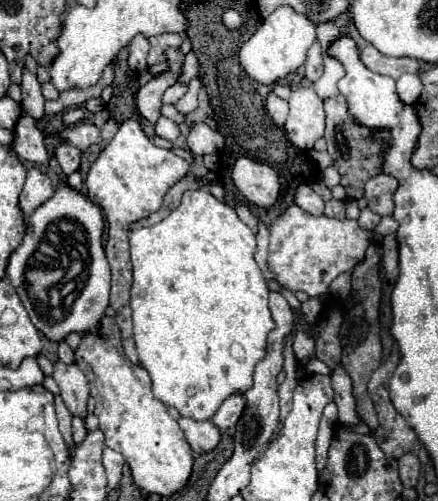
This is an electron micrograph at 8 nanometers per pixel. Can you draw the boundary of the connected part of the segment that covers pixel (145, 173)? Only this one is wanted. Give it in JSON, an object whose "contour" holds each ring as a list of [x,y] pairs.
{"contour":[[[134,118],[122,122],[116,136],[100,152],[96,162],[90,166],[86,176],[88,198],[98,204],[108,222],[108,240],[106,240],[106,258],[112,268],[112,292],[110,306],[116,312],[116,322],[122,330],[122,344],[128,360],[138,364],[136,346],[132,340],[132,310],[130,310],[130,286],[132,286],[132,264],[128,248],[130,224],[146,218],[162,206],[162,198],[170,186],[188,174],[190,164],[176,156],[172,150],[156,148],[152,140],[142,132],[140,124]]]}

